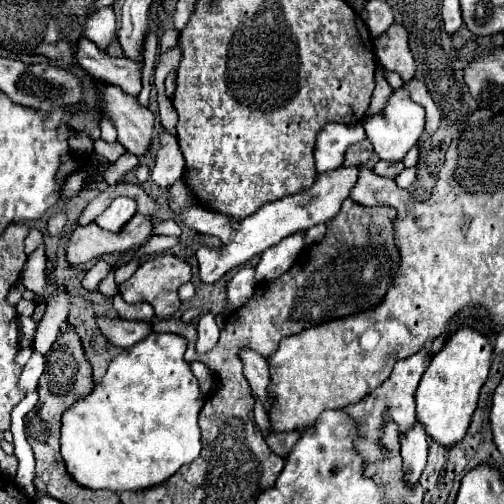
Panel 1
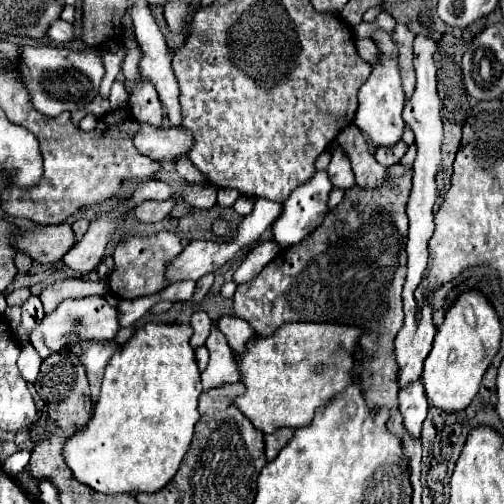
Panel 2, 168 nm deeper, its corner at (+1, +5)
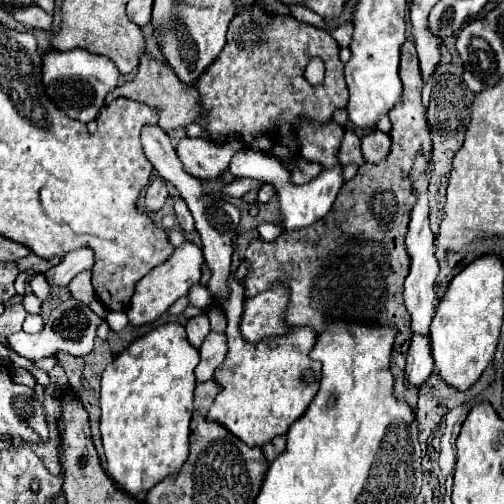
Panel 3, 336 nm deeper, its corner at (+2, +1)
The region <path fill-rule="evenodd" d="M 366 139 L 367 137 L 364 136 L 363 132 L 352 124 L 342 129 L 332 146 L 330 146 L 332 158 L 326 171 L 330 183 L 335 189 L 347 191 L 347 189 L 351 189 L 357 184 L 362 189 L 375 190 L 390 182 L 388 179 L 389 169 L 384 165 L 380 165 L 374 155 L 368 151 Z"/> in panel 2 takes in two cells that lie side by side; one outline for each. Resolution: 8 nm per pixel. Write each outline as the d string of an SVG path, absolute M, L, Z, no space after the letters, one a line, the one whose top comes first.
M352 124L342 129L335 141L347 154L358 187L375 190L390 182L389 169L380 165L374 155L368 151L366 139L363 132Z
M336 141L333 142L330 149L332 149L332 158L326 169L330 183L335 189L347 191L347 189L351 189L356 185L356 177L351 162L347 158L347 154L343 152L343 148Z

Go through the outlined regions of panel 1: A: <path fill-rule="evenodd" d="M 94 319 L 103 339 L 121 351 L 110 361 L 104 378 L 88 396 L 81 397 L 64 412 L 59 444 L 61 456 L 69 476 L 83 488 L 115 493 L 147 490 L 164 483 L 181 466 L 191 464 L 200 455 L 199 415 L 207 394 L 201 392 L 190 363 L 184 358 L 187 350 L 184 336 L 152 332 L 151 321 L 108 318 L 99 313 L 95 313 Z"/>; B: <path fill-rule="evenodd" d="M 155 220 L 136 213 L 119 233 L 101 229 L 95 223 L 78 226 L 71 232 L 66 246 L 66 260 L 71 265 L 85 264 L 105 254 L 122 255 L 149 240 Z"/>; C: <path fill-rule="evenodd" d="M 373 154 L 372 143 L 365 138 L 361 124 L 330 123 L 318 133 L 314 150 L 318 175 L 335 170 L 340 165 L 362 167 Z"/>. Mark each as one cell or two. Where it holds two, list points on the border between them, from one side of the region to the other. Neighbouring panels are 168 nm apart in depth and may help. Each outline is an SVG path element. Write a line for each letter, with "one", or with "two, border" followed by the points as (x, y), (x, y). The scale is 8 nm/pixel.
A: two, border (152, 332), (130, 347), (121, 349)
B: one
C: two, border (364, 136), (344, 152), (341, 164)

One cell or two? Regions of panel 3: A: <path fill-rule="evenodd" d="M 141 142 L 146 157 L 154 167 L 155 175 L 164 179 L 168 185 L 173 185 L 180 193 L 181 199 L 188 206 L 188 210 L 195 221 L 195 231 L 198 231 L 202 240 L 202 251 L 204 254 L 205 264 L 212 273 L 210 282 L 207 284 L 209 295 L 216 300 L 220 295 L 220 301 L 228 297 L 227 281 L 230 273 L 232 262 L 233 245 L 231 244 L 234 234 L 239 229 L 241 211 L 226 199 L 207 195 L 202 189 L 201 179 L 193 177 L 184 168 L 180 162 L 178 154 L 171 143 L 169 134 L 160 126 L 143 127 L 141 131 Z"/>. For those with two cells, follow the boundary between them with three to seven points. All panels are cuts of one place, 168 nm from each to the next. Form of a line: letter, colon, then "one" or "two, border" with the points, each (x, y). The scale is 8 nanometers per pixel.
A: one

